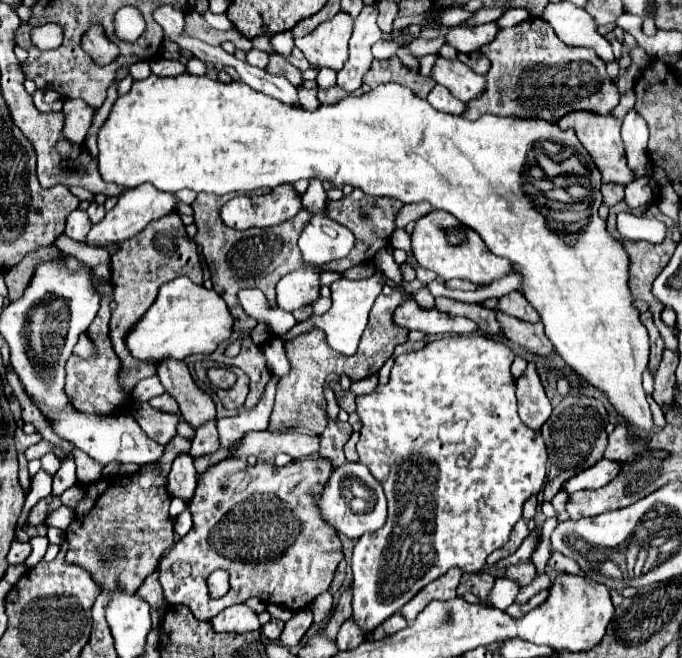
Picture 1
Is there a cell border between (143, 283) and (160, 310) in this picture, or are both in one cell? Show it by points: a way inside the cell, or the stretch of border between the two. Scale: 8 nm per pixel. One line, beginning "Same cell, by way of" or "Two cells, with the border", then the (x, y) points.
Two cells, with the border (127, 332), (152, 306), (162, 284), (174, 280), (178, 276), (186, 276)

